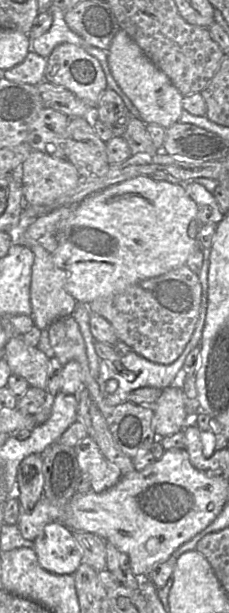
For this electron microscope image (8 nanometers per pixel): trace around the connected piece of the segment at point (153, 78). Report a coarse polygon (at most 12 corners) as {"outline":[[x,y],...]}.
{"outline":[[124,30],[107,52],[142,121],[179,121],[183,95]]}

